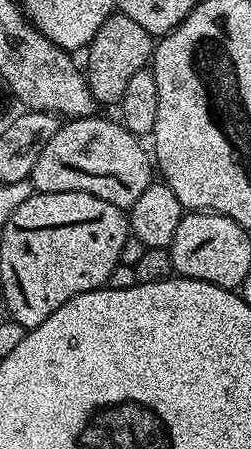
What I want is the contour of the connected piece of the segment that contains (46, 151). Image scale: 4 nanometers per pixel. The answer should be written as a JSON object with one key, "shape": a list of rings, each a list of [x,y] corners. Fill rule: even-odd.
{"shape":[[[97,114],[86,119],[71,119],[59,126],[58,132],[40,149],[40,157],[36,157],[36,165],[32,169],[29,182],[38,193],[68,193],[79,191],[92,197],[100,197],[100,201],[108,201],[112,205],[129,209],[136,202],[140,193],[148,189],[152,182],[152,159],[142,148],[143,140],[122,126],[121,122],[110,119],[98,119]]]}

